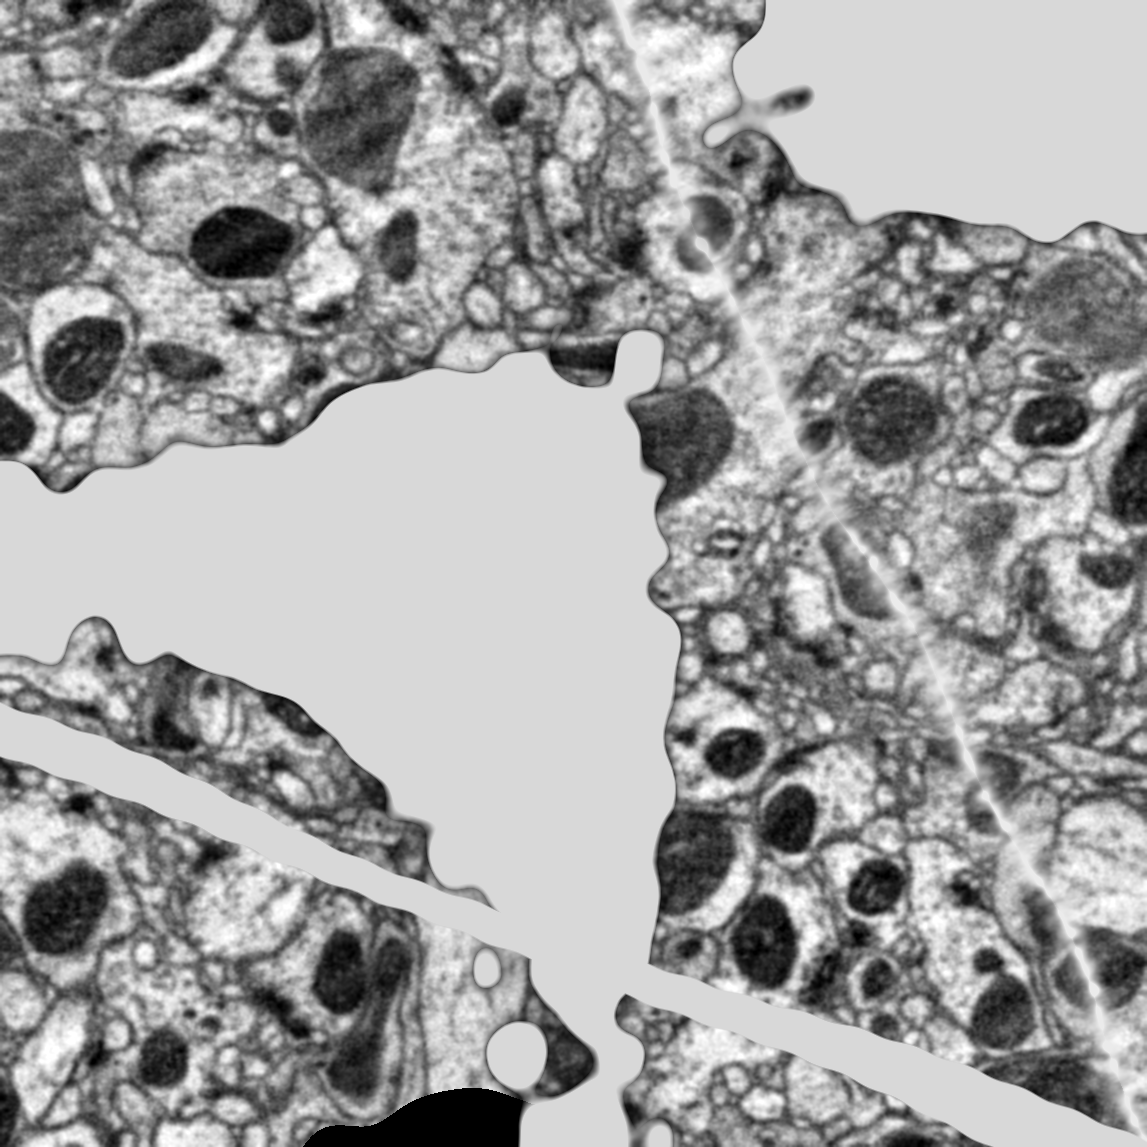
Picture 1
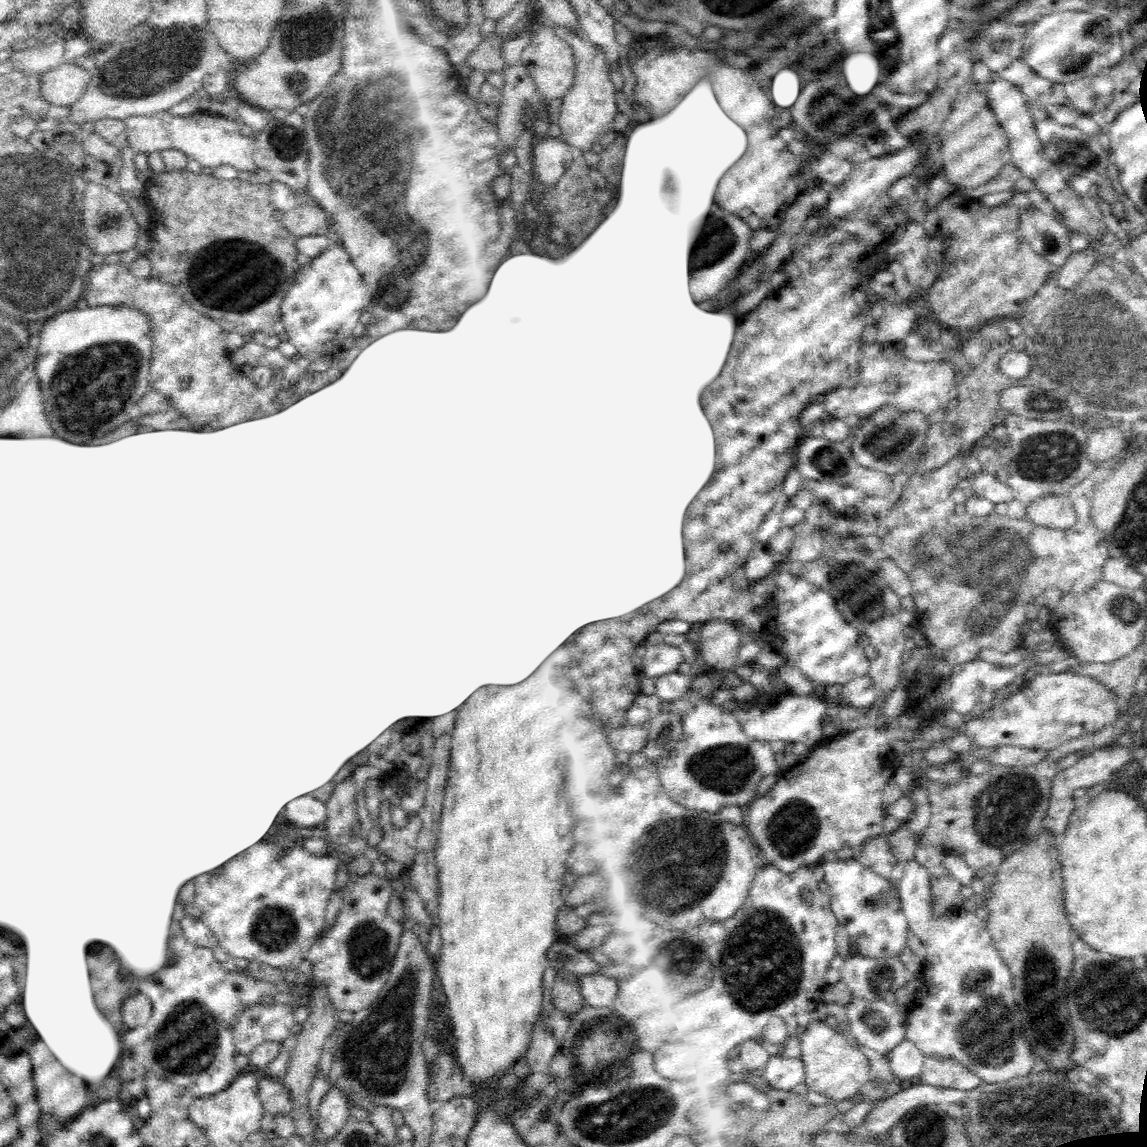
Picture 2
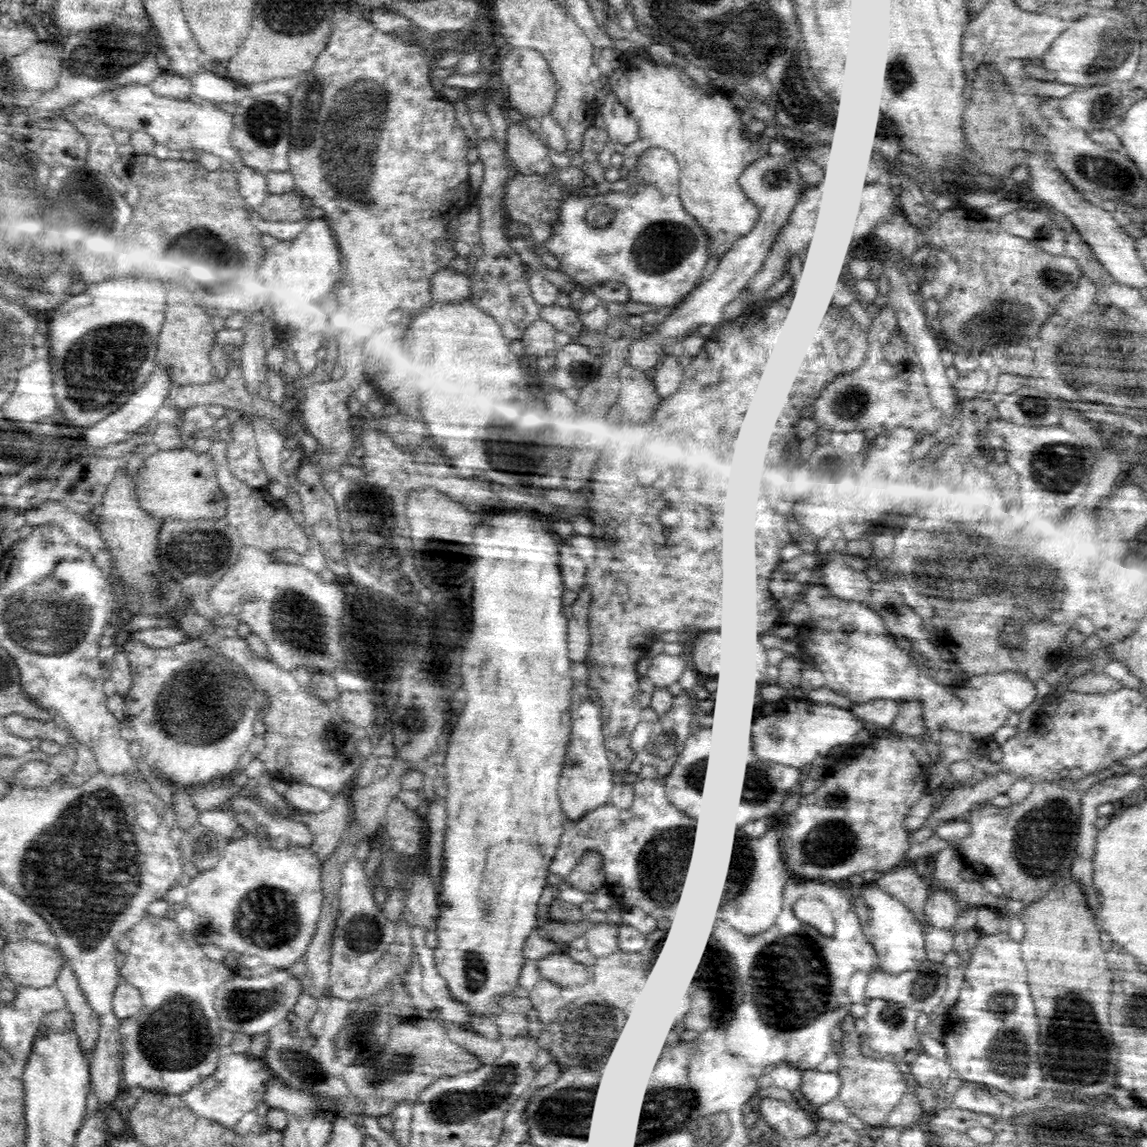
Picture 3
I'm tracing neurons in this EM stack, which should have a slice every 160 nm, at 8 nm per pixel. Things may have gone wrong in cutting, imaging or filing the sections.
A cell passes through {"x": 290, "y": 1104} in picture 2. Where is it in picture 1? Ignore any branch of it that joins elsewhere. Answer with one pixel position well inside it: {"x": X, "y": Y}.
{"x": 236, "y": 1110}

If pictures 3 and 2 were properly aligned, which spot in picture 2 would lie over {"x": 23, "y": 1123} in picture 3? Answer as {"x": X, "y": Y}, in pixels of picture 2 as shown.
{"x": 30, "y": 1133}

